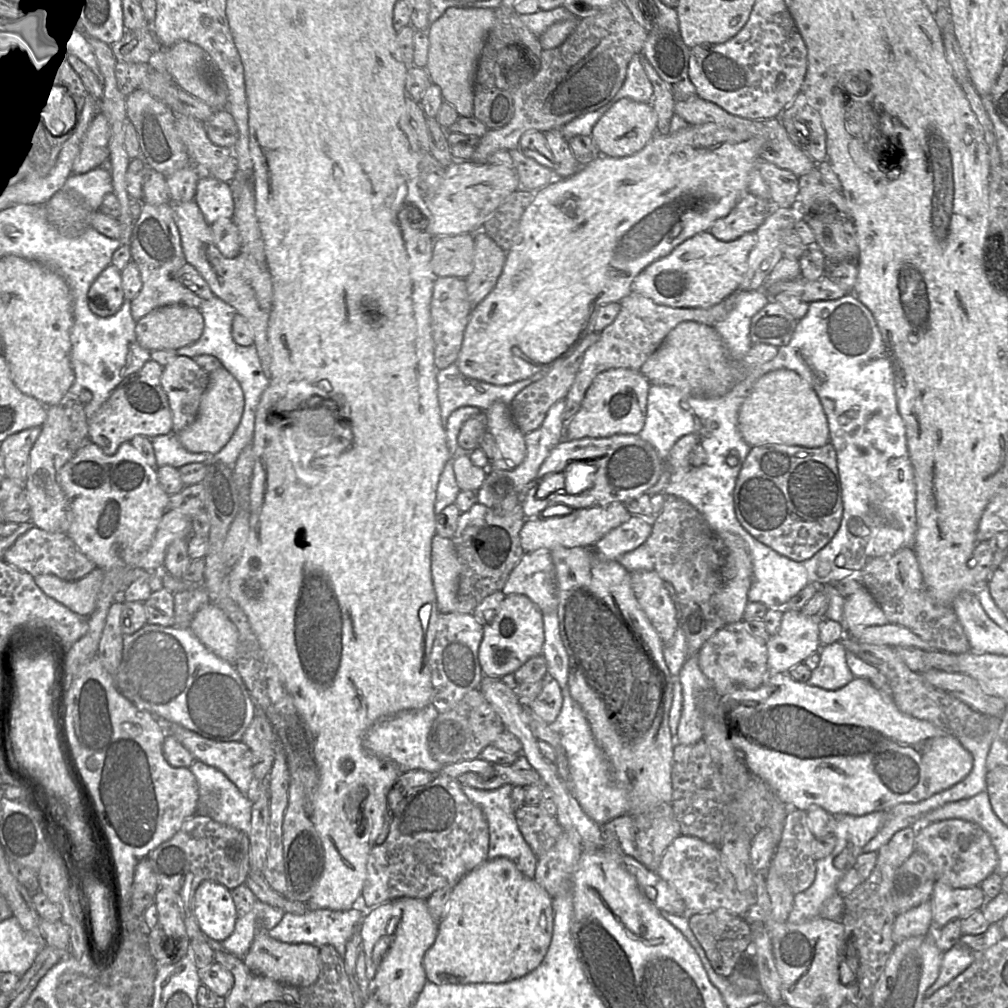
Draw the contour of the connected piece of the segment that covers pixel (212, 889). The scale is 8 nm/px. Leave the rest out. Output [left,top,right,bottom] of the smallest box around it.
[194,880,237,942]

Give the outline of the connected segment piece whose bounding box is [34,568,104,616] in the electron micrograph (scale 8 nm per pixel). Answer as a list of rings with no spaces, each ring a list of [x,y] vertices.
[[[95,568],[76,581],[66,581],[53,574],[34,577],[37,586],[49,597],[81,616],[90,616],[97,603],[104,572]]]

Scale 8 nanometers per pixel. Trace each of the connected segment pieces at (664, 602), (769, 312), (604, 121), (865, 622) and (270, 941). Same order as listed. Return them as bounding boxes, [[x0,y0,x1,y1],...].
[[631,570,678,644],[749,300,798,348],[591,98,657,157],[843,586,889,634],[243,925,321,987]]

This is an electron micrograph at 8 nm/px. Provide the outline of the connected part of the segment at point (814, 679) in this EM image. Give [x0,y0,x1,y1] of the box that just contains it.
[806,641,855,690]

